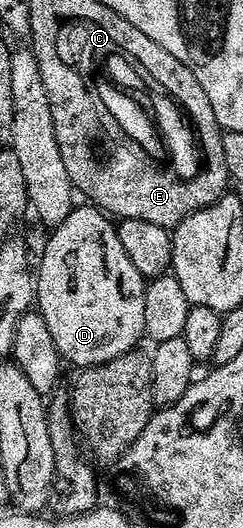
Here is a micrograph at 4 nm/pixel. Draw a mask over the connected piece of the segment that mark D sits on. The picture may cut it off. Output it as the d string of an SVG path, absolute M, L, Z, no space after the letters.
M91 203L77 204L66 219L56 225L48 234L48 242L40 253L40 269L34 273L34 305L50 327L50 339L65 362L75 367L104 365L123 353L131 353L144 337L146 323L146 299L144 287L146 278L130 263L130 255L118 239L113 218Z

